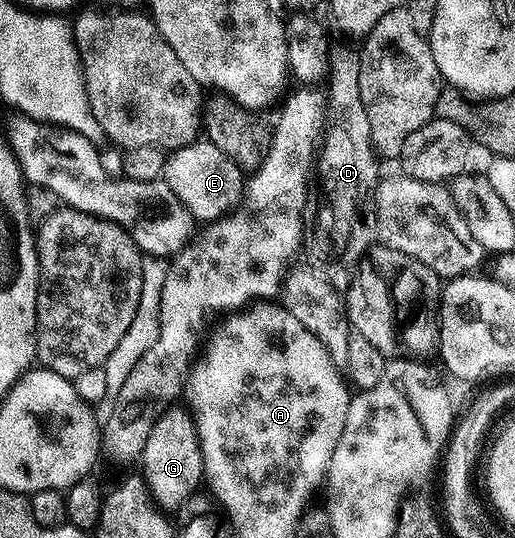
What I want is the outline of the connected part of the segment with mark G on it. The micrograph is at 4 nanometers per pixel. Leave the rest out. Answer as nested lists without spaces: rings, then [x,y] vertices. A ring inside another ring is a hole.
[[[170,406],[159,416],[159,420],[155,420],[151,436],[147,436],[147,444],[143,444],[139,459],[140,473],[145,479],[149,495],[166,512],[180,511],[189,495],[198,493],[205,473],[194,415],[188,409],[180,410],[179,406]]]

